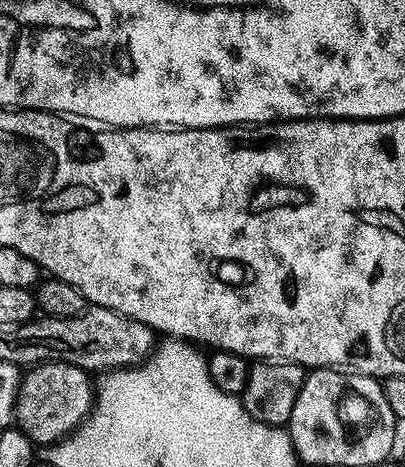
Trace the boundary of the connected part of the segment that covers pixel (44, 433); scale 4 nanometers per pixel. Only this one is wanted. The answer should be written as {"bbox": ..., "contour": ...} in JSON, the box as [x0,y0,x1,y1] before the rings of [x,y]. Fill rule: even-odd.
{"bbox":[17,361,96,445],"contour":[[[61,361],[40,363],[30,371],[25,374],[18,395],[17,424],[36,445],[49,445],[73,435],[96,403],[95,388],[90,388],[91,376],[82,367]]]}

